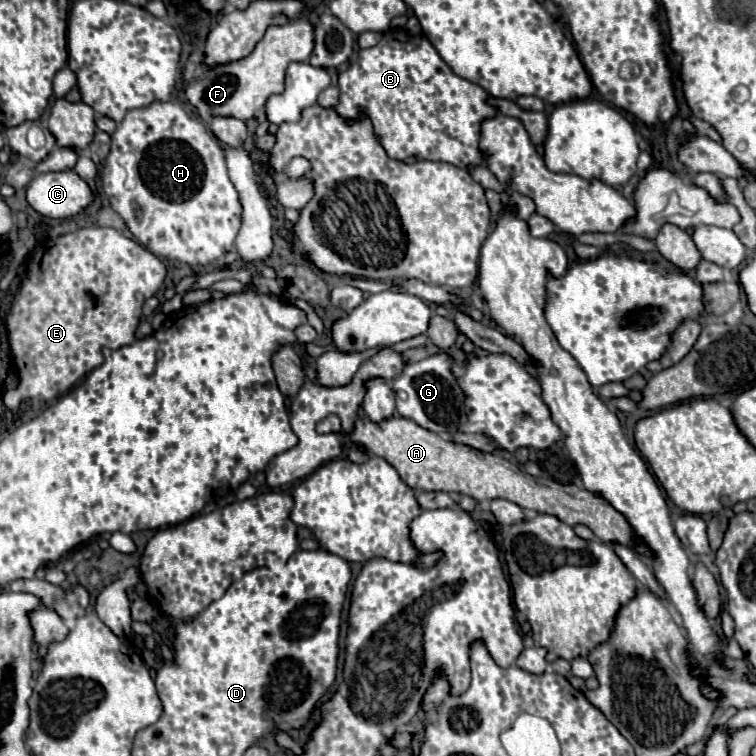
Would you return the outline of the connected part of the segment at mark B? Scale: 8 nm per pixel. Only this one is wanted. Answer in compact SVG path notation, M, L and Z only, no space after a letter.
M390 29L382 35L380 43L362 49L358 59L350 63L338 77L340 87L340 101L336 105L336 111L348 119L354 121L360 117L360 111L366 109L368 117L372 119L374 131L380 137L380 143L384 145L386 153L392 159L430 159L430 161L446 161L456 167L466 169L468 165L480 165L482 153L478 149L478 137L480 137L480 121L486 117L494 117L498 111L486 103L488 93L476 85L470 83L458 75L452 73L452 69L440 59L436 49L430 45L430 41L420 35L414 37L406 33L404 29Z

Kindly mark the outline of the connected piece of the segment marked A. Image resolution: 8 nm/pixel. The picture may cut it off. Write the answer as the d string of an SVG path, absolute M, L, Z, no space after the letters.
M396 415L382 421L380 425L372 423L368 417L358 419L350 441L386 459L398 471L400 479L414 491L444 491L468 495L476 501L502 497L524 509L554 515L568 525L582 523L590 527L594 535L604 543L620 543L632 547L632 527L628 527L628 519L624 519L624 515L620 515L620 511L616 511L606 499L600 499L600 495L592 495L590 491L574 483L559 483L548 475L528 475L516 463L510 463L498 453L484 453L468 445L446 441L440 435L412 423L410 419Z

